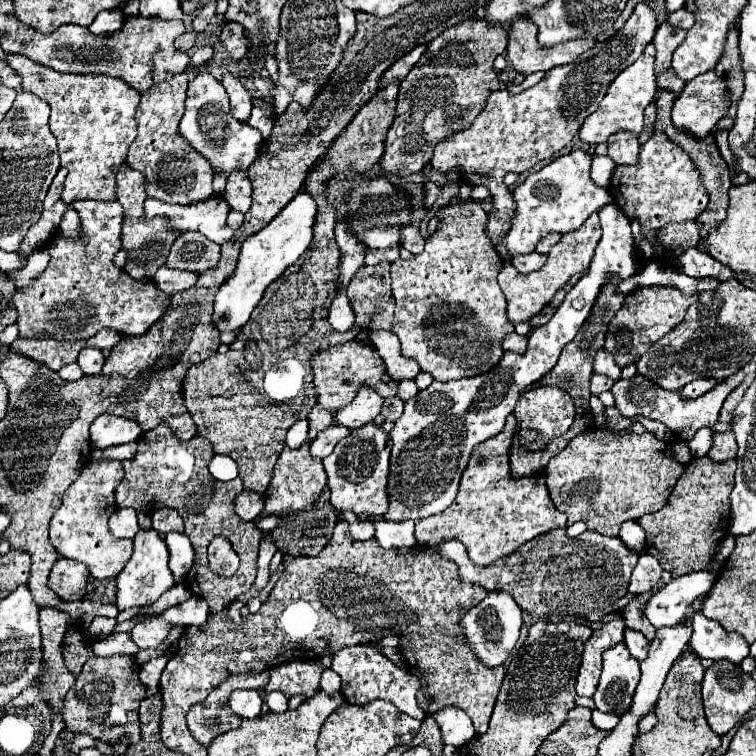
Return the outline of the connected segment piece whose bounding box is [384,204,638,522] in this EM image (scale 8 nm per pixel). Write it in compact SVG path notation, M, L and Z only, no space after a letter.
M616 204L604 206L598 215L604 234L588 272L566 294L566 300L562 302L562 306L558 306L552 320L546 326L534 328L528 334L526 354L506 352L500 364L486 376L462 378L452 382L434 380L426 390L420 390L414 398L406 402L404 414L394 422L394 428L390 432L392 456L386 490L390 494L390 506L384 514L384 520L424 520L446 510L456 498L460 476L468 466L472 450L480 442L502 432L504 422L514 410L520 394L554 368L554 362L558 362L562 348L574 340L576 332L590 316L590 310L602 286L610 278L626 280L638 272L630 220Z

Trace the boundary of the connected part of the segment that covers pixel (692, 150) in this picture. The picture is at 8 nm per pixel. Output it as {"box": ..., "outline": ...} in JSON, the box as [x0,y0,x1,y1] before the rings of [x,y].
{"box":[656,90,732,250],"outline":[[[660,90],[658,100],[656,100],[656,110],[658,110],[656,130],[658,130],[658,132],[664,132],[672,142],[676,142],[680,148],[684,148],[684,150],[690,154],[692,162],[694,162],[694,164],[698,166],[698,170],[700,170],[702,182],[704,182],[704,186],[706,186],[706,190],[708,190],[708,194],[710,194],[710,204],[708,204],[708,206],[712,206],[712,208],[706,208],[706,210],[696,218],[698,228],[700,228],[700,244],[698,244],[698,246],[700,246],[702,250],[706,250],[706,236],[708,236],[708,232],[710,232],[714,226],[718,226],[718,224],[726,218],[728,188],[732,186],[732,184],[730,184],[730,170],[728,170],[728,164],[724,162],[724,158],[720,156],[720,150],[718,150],[718,146],[716,146],[714,136],[708,136],[708,138],[704,138],[704,140],[698,140],[698,138],[694,138],[694,136],[682,132],[682,130],[678,130],[678,128],[672,124],[672,120],[670,120],[670,110],[672,110],[674,100],[676,100],[674,94],[670,94],[670,92],[666,92],[666,90]]]}

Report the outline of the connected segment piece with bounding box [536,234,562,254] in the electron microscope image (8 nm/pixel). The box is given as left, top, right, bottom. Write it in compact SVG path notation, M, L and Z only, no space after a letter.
M546 234L546 236L538 242L536 252L540 252L540 254L548 254L548 250L550 250L560 238L562 238L562 234Z

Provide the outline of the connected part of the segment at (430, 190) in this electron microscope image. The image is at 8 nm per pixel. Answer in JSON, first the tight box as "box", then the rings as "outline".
{"box":[424,180,440,210],"outline":[[[424,180],[424,192],[426,192],[426,200],[424,200],[424,206],[430,210],[432,208],[432,204],[434,204],[434,200],[438,198],[438,192],[440,192],[440,188],[434,184],[434,182],[430,182],[430,180]]]}

